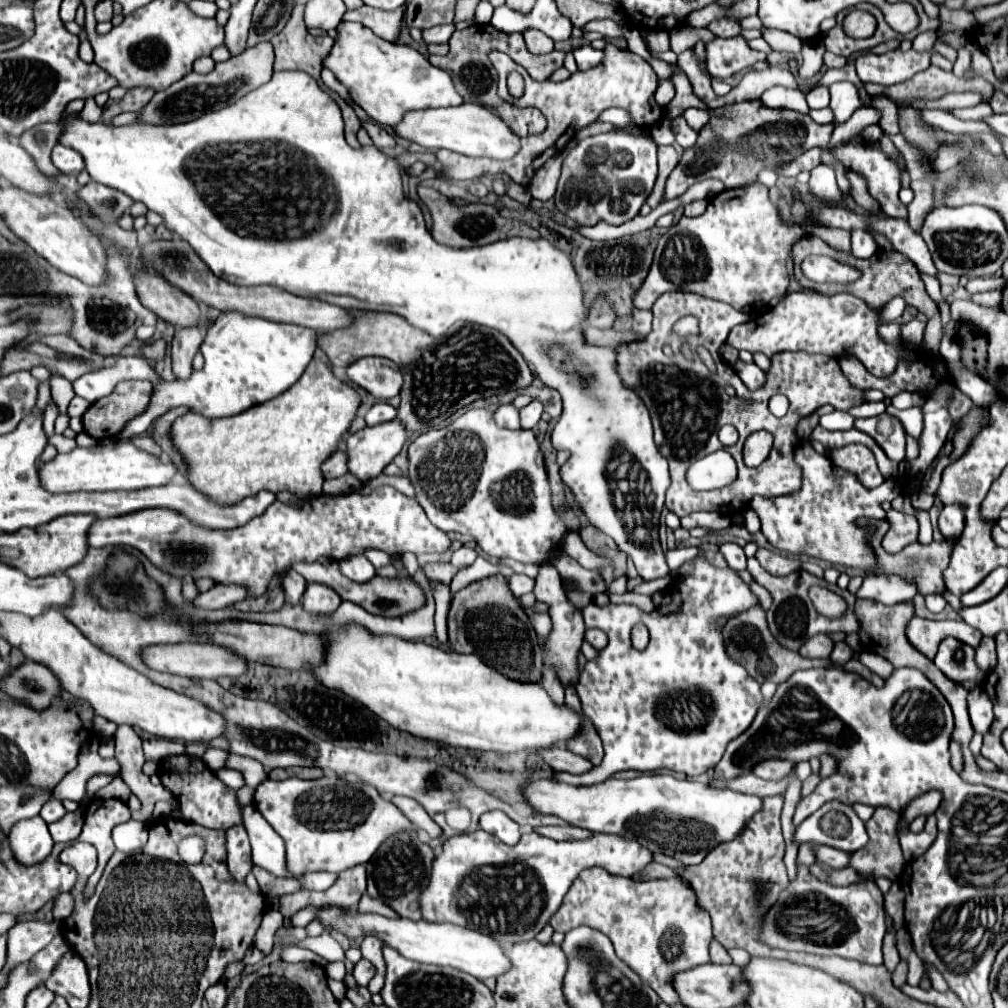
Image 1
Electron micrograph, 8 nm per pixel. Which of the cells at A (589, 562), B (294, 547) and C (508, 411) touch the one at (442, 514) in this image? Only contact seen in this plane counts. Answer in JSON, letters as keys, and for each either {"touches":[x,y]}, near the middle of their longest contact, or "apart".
{"A":{"touches":[562,539]},"B":{"touches":[428,518]},"C":{"touches":[500,425]}}

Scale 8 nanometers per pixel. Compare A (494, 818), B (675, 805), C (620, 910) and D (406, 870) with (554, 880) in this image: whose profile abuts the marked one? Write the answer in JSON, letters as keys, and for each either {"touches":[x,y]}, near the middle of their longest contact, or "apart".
{"A":{"touches":[500,839]},"B":{"touches":[626,839]},"C":{"touches":[577,876]},"D":{"touches":[425,888]}}

